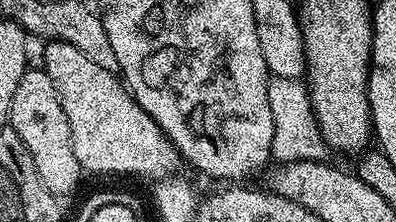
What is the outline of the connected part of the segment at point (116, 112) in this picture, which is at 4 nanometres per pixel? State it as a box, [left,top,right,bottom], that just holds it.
[42,41,182,180]

